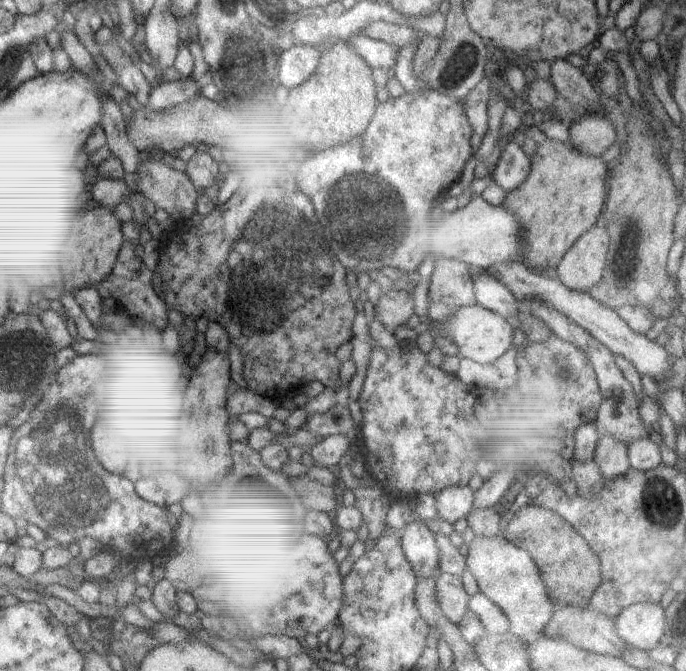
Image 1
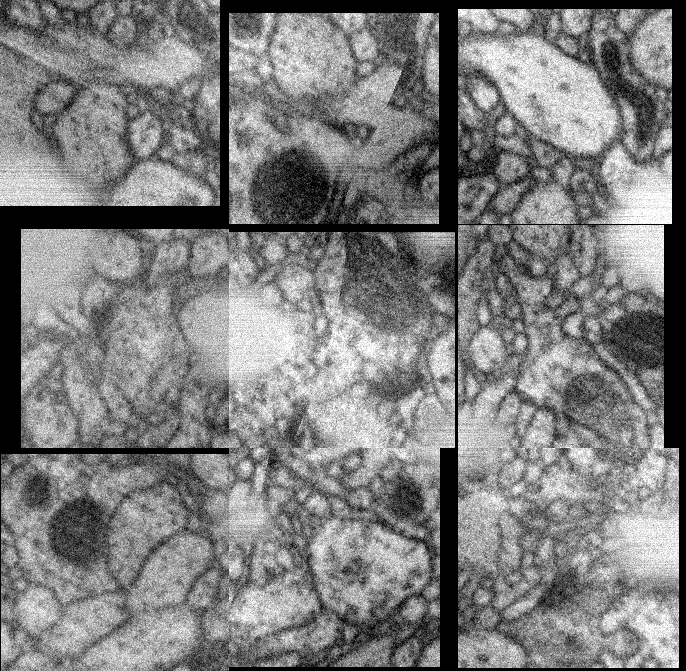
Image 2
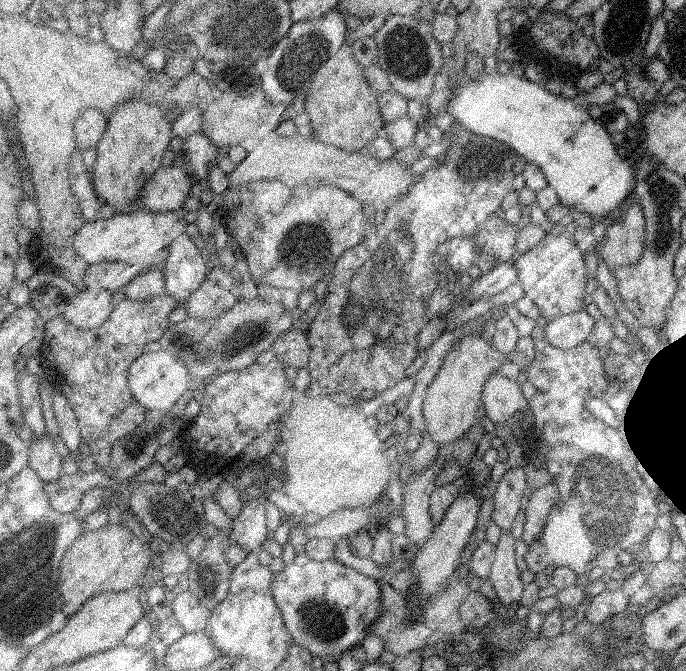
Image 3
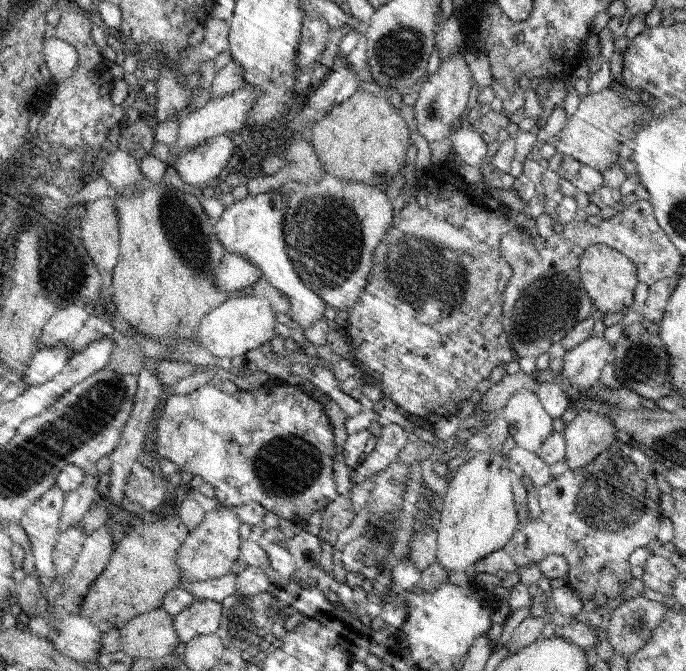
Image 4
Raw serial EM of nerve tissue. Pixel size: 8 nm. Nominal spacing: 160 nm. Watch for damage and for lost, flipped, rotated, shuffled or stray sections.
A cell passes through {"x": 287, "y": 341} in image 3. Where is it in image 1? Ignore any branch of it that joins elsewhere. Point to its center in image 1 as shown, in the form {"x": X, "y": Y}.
{"x": 396, "y": 307}

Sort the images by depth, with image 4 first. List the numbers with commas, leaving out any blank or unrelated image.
4, 1, 2, 3

